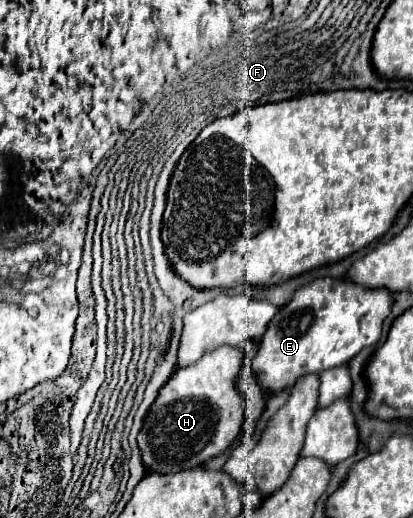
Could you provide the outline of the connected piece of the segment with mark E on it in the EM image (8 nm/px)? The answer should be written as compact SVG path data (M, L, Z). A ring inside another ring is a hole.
M316 278L308 286L302 286L290 304L278 310L276 318L268 324L268 330L264 334L264 340L258 348L258 352L252 358L252 374L256 382L266 392L280 392L286 388L292 388L298 378L304 374L320 374L328 368L348 364L362 348L374 346L380 340L382 334L382 322L390 314L392 308L392 294L386 288L370 290L364 288L352 280L342 278Z

